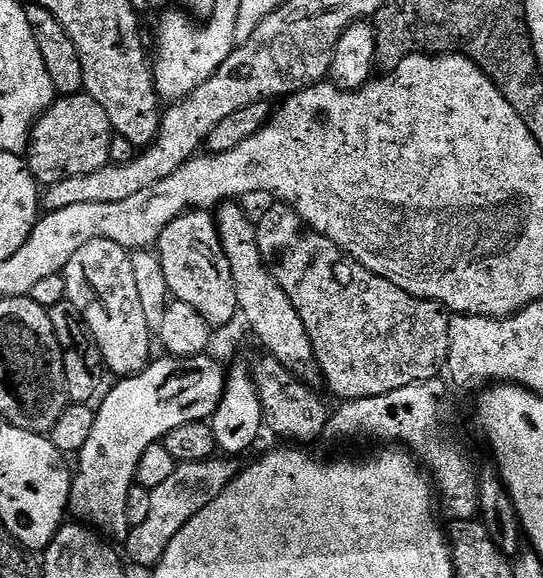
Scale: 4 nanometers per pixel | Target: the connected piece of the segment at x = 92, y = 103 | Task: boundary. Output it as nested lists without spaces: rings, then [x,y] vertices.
[[[90,94],[61,96],[33,124],[29,132],[27,165],[42,187],[71,180],[71,176],[87,176],[110,165],[111,140],[115,137],[107,112]]]

